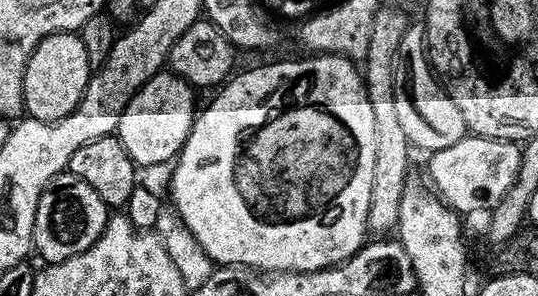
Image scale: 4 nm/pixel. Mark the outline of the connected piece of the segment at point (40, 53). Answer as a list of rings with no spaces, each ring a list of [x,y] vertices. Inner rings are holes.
[[[76,32],[47,35],[39,43],[39,47],[35,47],[27,63],[23,79],[25,113],[40,121],[58,121],[71,115],[79,99],[83,99],[83,91],[90,76],[87,51],[83,48],[81,38]]]

